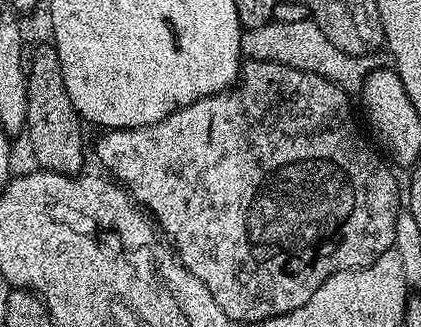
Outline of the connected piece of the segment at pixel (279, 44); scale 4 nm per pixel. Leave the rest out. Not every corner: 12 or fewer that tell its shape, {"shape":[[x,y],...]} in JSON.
{"shape":[[311,17],[245,30],[248,59],[359,92],[372,55],[348,55]]}

